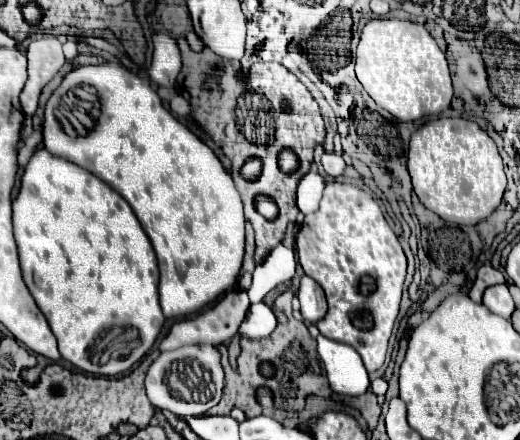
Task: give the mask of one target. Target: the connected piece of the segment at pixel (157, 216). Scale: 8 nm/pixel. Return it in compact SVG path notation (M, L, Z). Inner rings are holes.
M117 63L73 69L65 75L63 83L53 91L45 105L43 145L51 153L73 161L75 165L97 175L101 181L109 183L131 205L157 253L161 271L158 291L161 309L167 319L193 315L205 305L213 303L225 291L233 289L245 253L245 217L239 191L231 173L223 167L217 155L163 107L151 83L139 79L135 73ZM79 83L93 85L97 93L101 93L101 121L97 121L97 129L93 129L89 137L69 137L63 127L57 125L55 117L61 93L65 93L65 89L73 89L73 85Z

